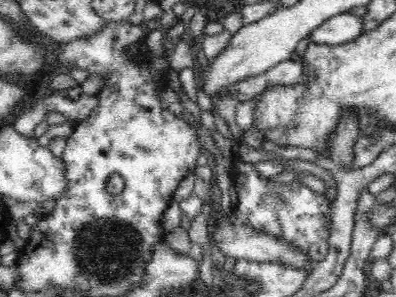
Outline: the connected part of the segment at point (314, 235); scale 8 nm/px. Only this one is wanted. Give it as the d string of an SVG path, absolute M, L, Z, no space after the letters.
M240 157L232 161L229 189L232 206L257 231L280 237L302 249L314 263L322 262L329 253L331 233L328 198L303 186L298 180L278 184L269 178L261 178L256 170L259 166L261 165L244 162Z

